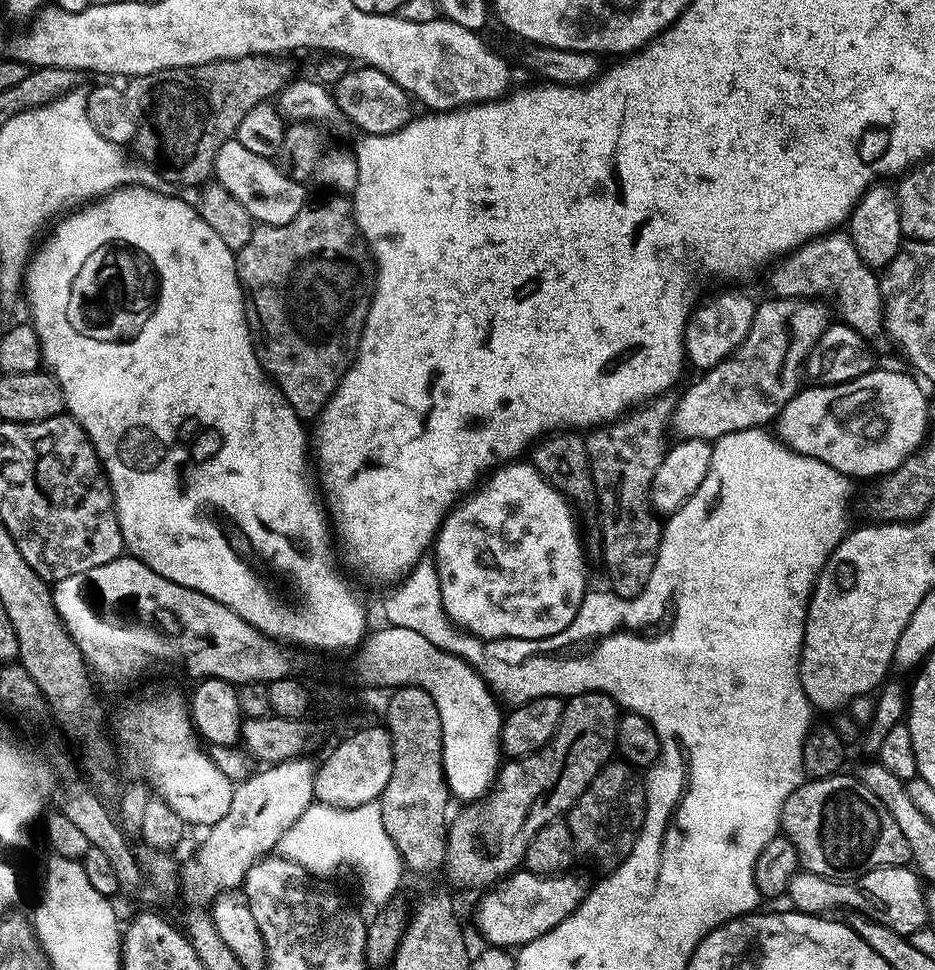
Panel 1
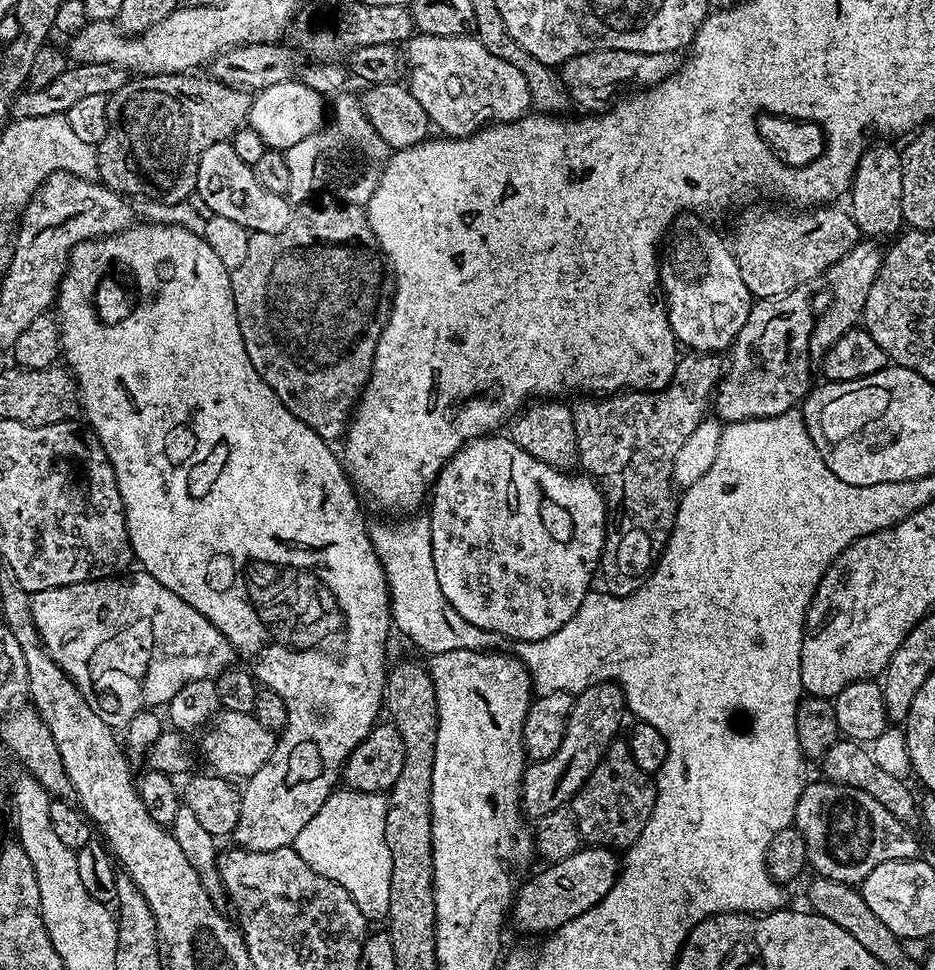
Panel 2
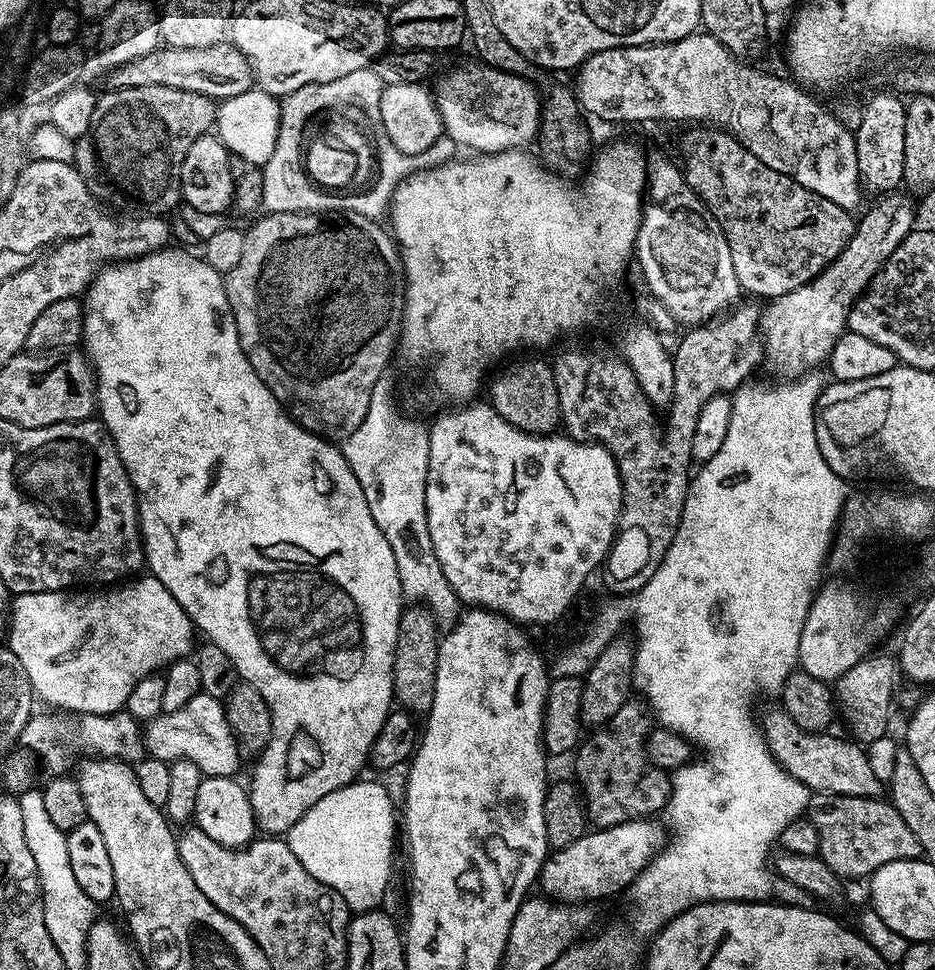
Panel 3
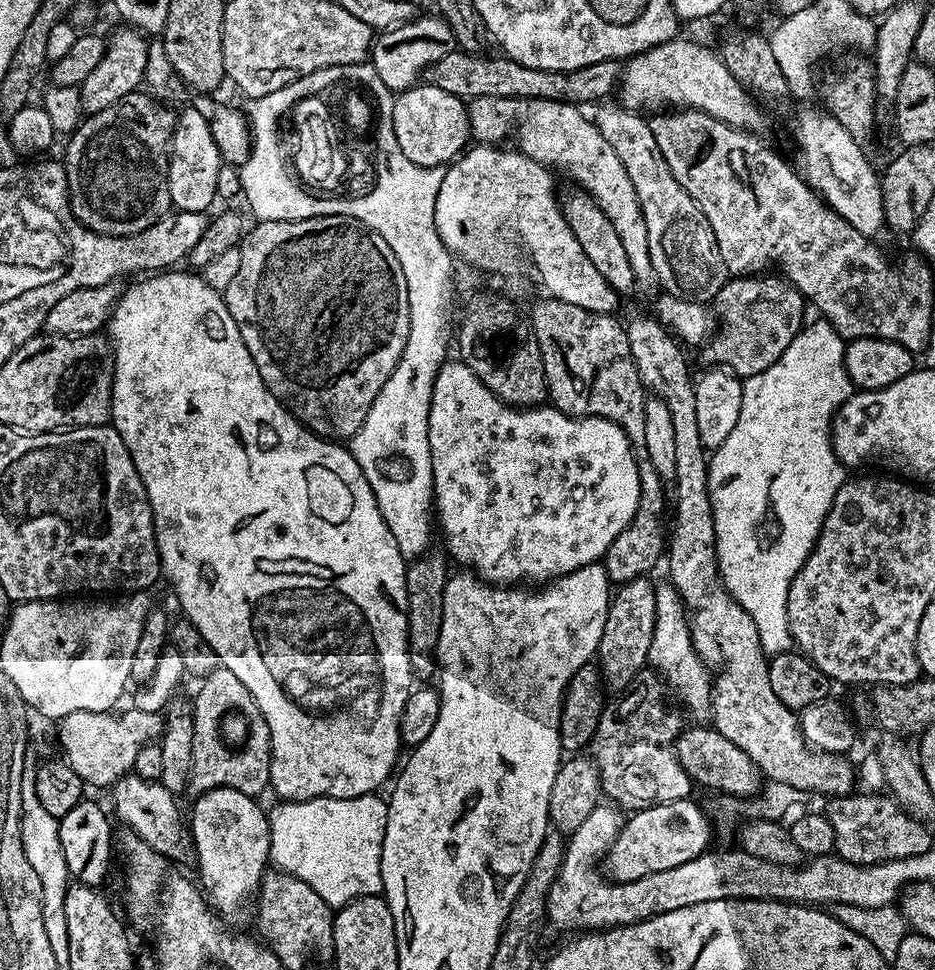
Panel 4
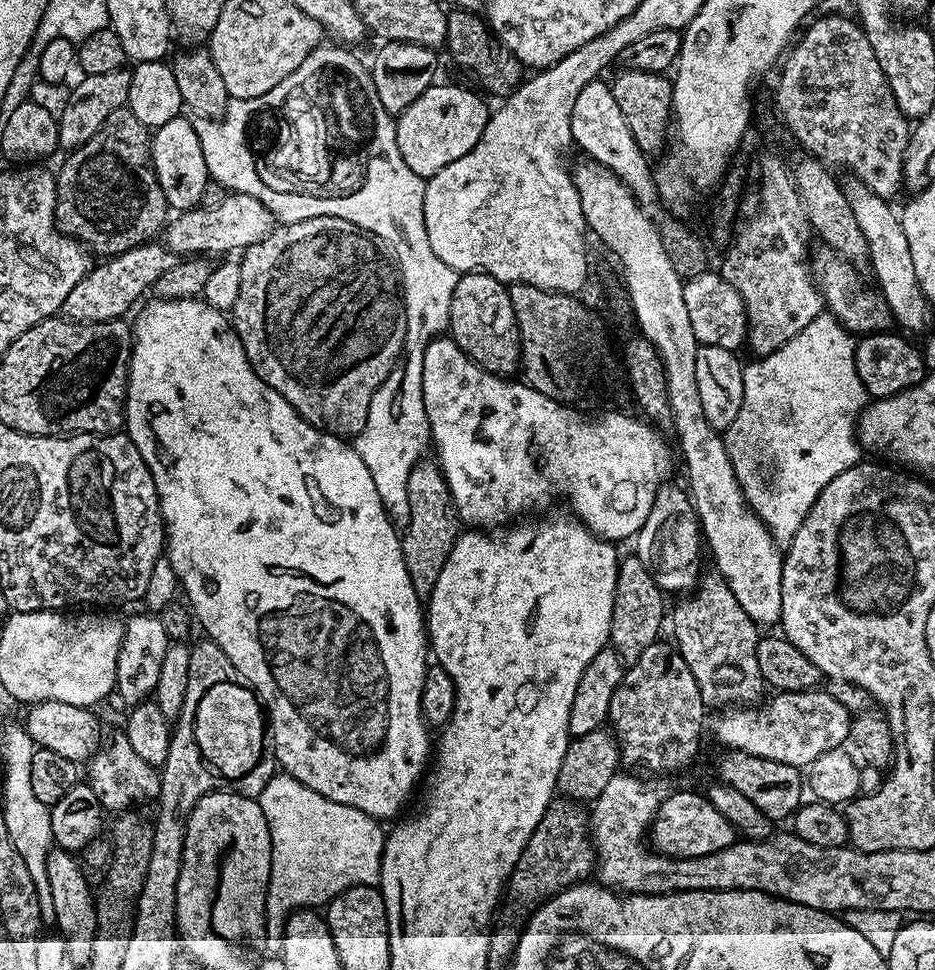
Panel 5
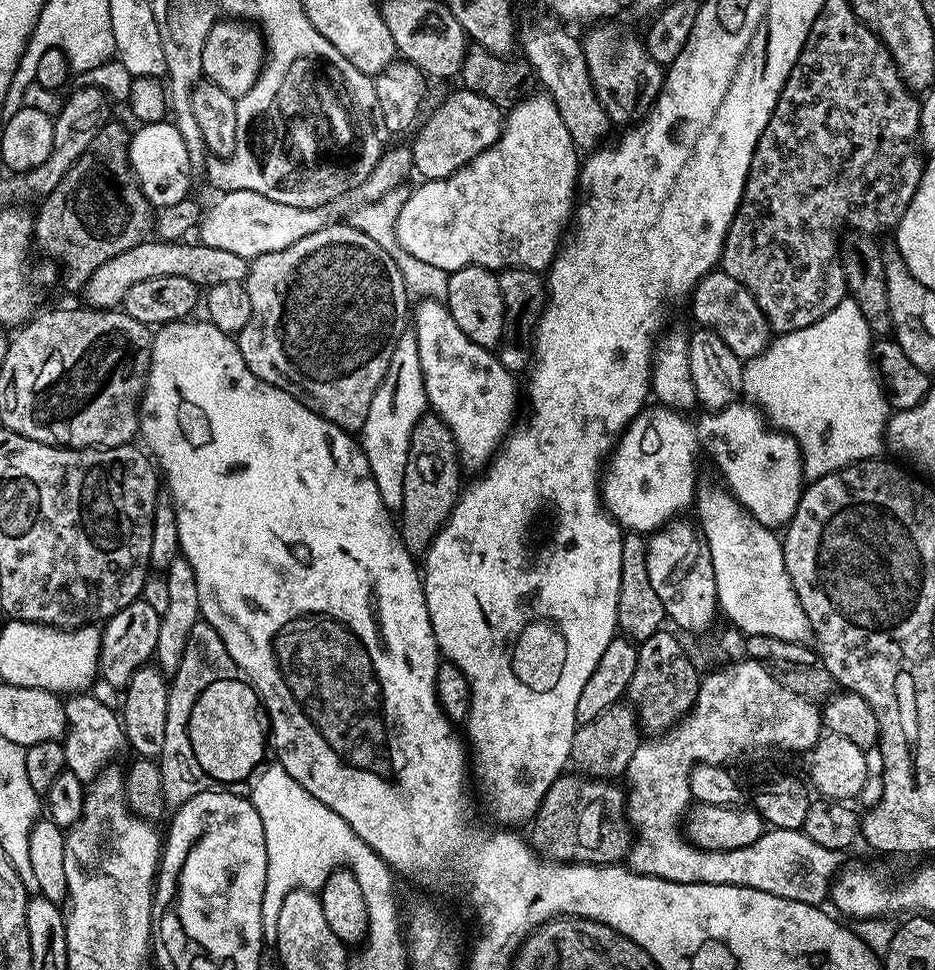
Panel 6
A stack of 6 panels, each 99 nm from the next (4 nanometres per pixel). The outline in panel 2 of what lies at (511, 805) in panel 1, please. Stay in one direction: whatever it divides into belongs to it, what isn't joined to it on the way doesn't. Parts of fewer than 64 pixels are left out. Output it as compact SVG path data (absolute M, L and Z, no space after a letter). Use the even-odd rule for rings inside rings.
M615 682L595 684L582 690L572 701L566 738L550 758L529 763L524 770L524 783L520 786L520 803L525 817L539 818L548 812L565 807L594 774L594 766L617 739L620 719L626 716L624 692Z

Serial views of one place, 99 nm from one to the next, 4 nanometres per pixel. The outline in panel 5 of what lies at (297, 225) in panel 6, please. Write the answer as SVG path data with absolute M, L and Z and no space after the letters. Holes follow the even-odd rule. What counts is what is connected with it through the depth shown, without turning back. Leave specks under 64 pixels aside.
M241 192L225 196L228 197L221 204L212 204L209 208L197 206L173 215L162 232L164 247L169 248L180 258L211 254L210 252L236 254L249 248L254 242L264 240L274 231L272 212L266 210L266 206L258 202L258 198L250 198Z

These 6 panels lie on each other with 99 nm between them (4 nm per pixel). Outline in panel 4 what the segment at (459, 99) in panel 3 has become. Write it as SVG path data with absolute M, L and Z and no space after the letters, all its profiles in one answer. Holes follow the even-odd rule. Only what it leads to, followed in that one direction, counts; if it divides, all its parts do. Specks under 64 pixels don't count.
M482 96L469 99L468 130L473 141L493 146L503 145L504 139L516 131L515 147L534 162L549 169L561 168L579 186L595 200L596 205L610 218L614 230L618 230L618 239L630 258L637 281L651 281L652 263L650 262L650 238L646 234L646 218L634 194L634 182L626 174L618 154L606 138L597 130L595 123L583 116L575 104L565 104L563 100L520 99L518 97Z

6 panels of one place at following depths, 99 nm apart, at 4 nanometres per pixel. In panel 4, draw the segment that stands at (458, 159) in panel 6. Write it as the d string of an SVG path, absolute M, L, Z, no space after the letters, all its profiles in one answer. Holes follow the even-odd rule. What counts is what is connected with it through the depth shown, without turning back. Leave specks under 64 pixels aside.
M425 82L407 88L392 100L392 117L394 138L398 146L402 146L402 154L423 168L453 163L465 151L470 140L465 101Z

